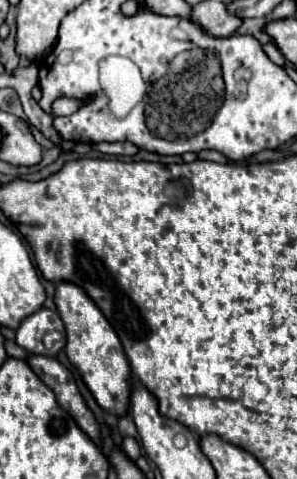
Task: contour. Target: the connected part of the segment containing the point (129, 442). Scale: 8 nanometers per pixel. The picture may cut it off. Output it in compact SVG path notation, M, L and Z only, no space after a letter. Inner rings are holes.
M125 436L123 437L122 441L122 448L125 451L125 453L136 462L138 458L141 456L140 447L135 439L132 437Z

